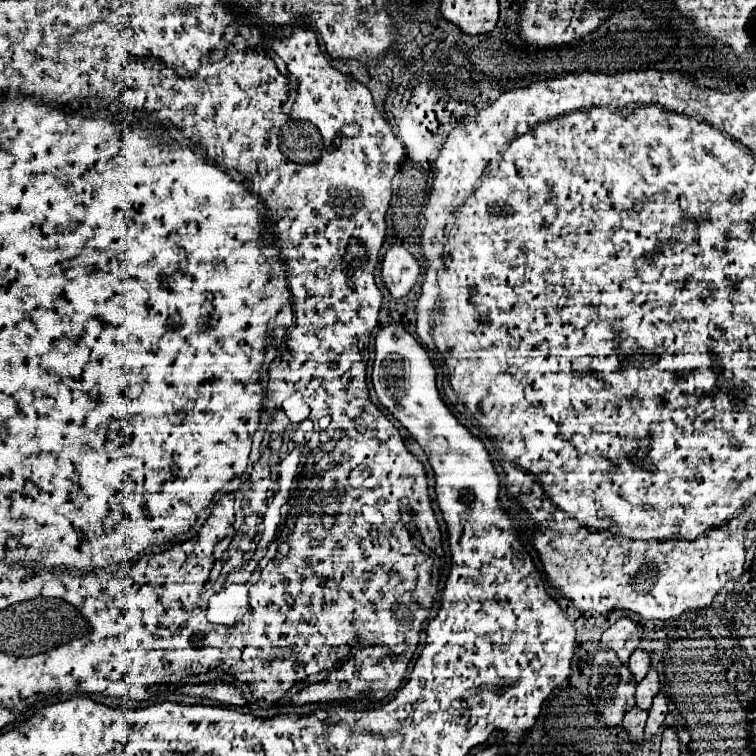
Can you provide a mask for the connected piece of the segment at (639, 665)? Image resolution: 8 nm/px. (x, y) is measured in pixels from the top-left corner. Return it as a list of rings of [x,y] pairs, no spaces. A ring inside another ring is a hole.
[[[636,650],[632,656],[630,656],[630,662],[628,662],[628,668],[630,672],[634,674],[634,680],[636,682],[642,682],[644,676],[648,674],[648,668],[650,668],[650,658],[644,650]]]

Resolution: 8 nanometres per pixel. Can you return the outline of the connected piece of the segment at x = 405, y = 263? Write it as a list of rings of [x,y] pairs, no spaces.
[[[396,246],[386,252],[382,260],[382,280],[394,298],[406,296],[420,276],[420,264],[406,248]]]

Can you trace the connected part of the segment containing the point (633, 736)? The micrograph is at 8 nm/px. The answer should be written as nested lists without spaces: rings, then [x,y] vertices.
[[[632,708],[626,714],[622,726],[624,726],[624,730],[630,736],[630,742],[634,742],[634,744],[642,744],[644,742],[644,724],[646,724],[646,718],[648,718],[648,714],[644,710],[636,710],[636,708]]]

